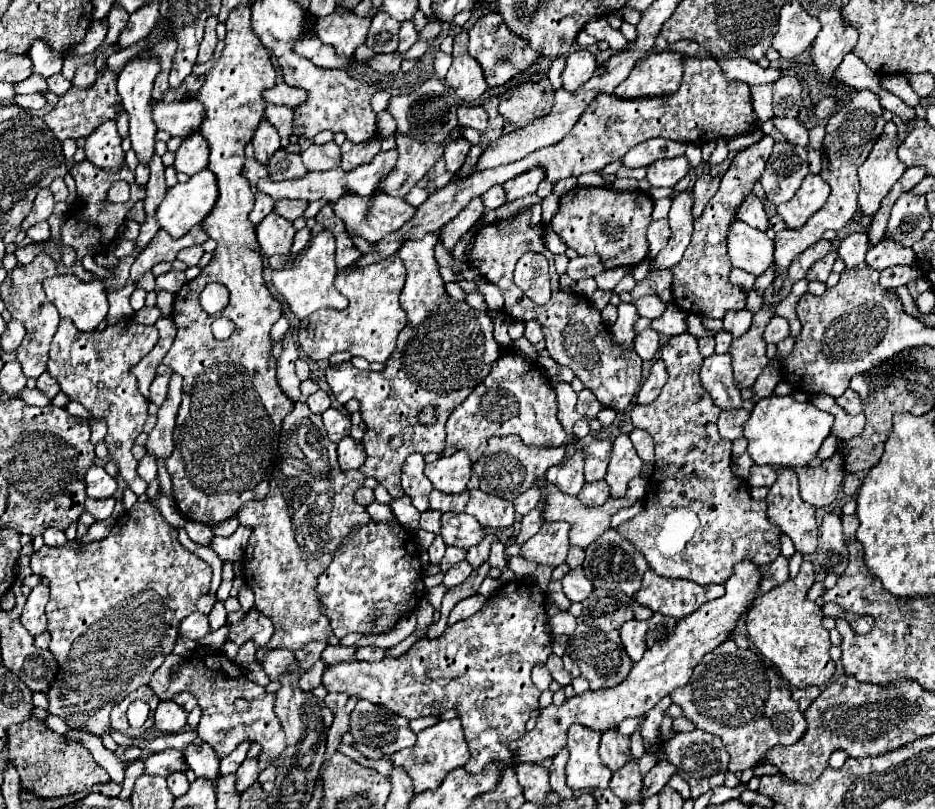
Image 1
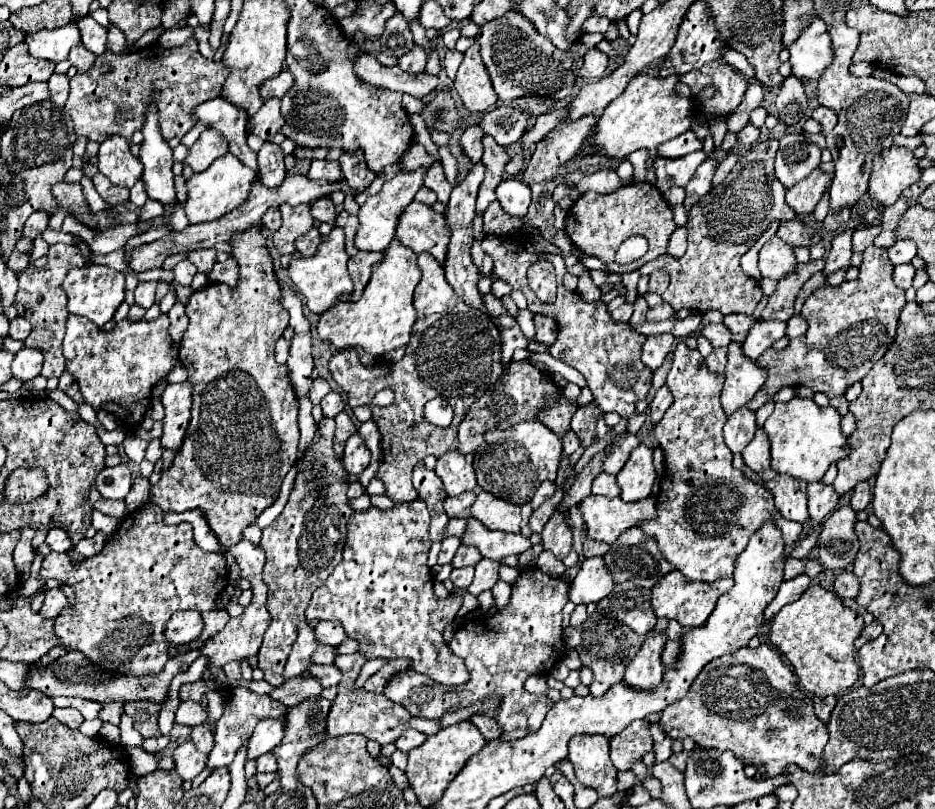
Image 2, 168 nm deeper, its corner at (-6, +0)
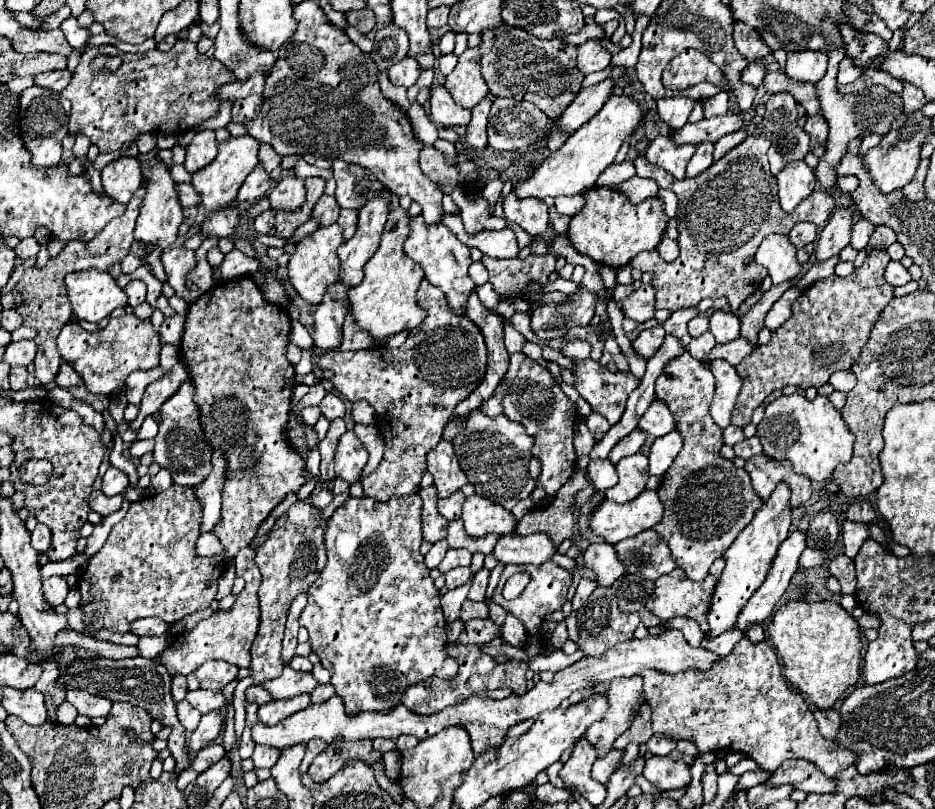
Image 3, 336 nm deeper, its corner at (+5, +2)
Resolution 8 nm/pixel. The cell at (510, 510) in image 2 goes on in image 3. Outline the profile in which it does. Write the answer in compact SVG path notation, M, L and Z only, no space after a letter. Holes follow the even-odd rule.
M472 495L466 499L462 509L462 521L464 521L466 533L474 539L490 533L508 535L516 527L516 519L510 511L478 495Z

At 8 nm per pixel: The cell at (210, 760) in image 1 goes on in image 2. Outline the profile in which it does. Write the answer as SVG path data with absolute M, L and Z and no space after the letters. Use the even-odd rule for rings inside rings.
M201 723L201 725L193 727L193 731L191 731L191 741L195 743L197 751L203 751L205 755L209 755L209 751L213 749L213 733L211 733L211 725Z

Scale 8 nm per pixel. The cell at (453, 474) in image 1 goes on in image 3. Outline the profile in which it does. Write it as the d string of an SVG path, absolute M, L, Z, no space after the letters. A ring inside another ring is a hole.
M440 441L438 447L428 453L428 471L434 477L438 497L448 497L450 493L462 489L468 483L450 441Z

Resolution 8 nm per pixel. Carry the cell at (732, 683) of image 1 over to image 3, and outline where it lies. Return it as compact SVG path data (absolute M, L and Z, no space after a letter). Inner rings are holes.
M740 639L734 651L718 661L714 671L680 671L674 675L664 675L654 669L644 669L642 673L644 687L642 693L652 707L652 731L664 733L672 739L692 741L700 753L706 751L736 751L754 759L760 767L774 773L788 759L806 759L818 765L828 777L836 777L840 771L858 763L858 757L838 747L836 743L822 737L812 709L806 705L804 697L792 691L782 677L782 669L774 649L764 641L754 645L750 639Z

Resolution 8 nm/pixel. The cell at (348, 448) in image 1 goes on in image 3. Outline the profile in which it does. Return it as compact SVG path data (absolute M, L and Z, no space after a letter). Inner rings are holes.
M346 431L336 449L336 459L334 459L336 475L348 483L354 483L360 479L366 461L368 461L366 447L362 445L362 441L356 437L354 431Z

